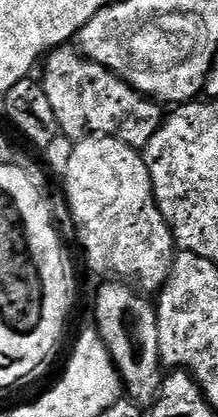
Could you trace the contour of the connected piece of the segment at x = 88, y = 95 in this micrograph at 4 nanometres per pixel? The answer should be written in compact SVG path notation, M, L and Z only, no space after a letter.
M73 45L53 48L43 59L43 86L55 113L58 128L72 137L110 135L128 147L144 148L145 142L163 122L163 107L156 98L141 94L113 71L87 59Z

